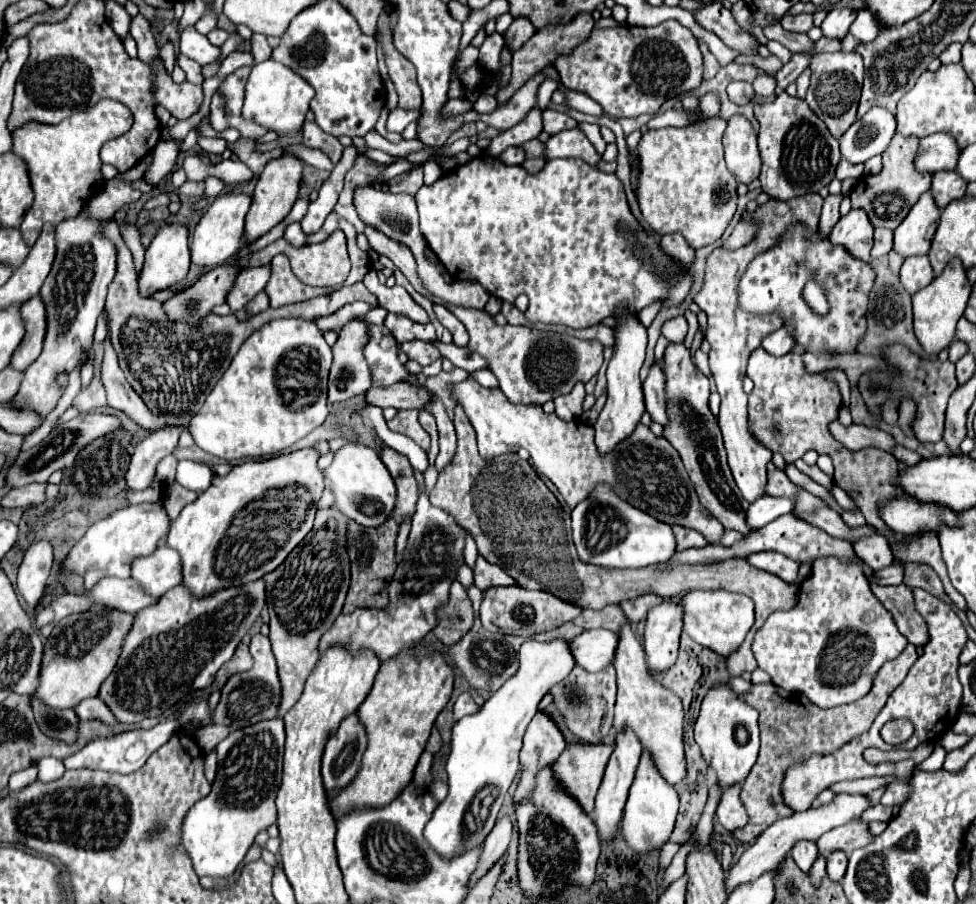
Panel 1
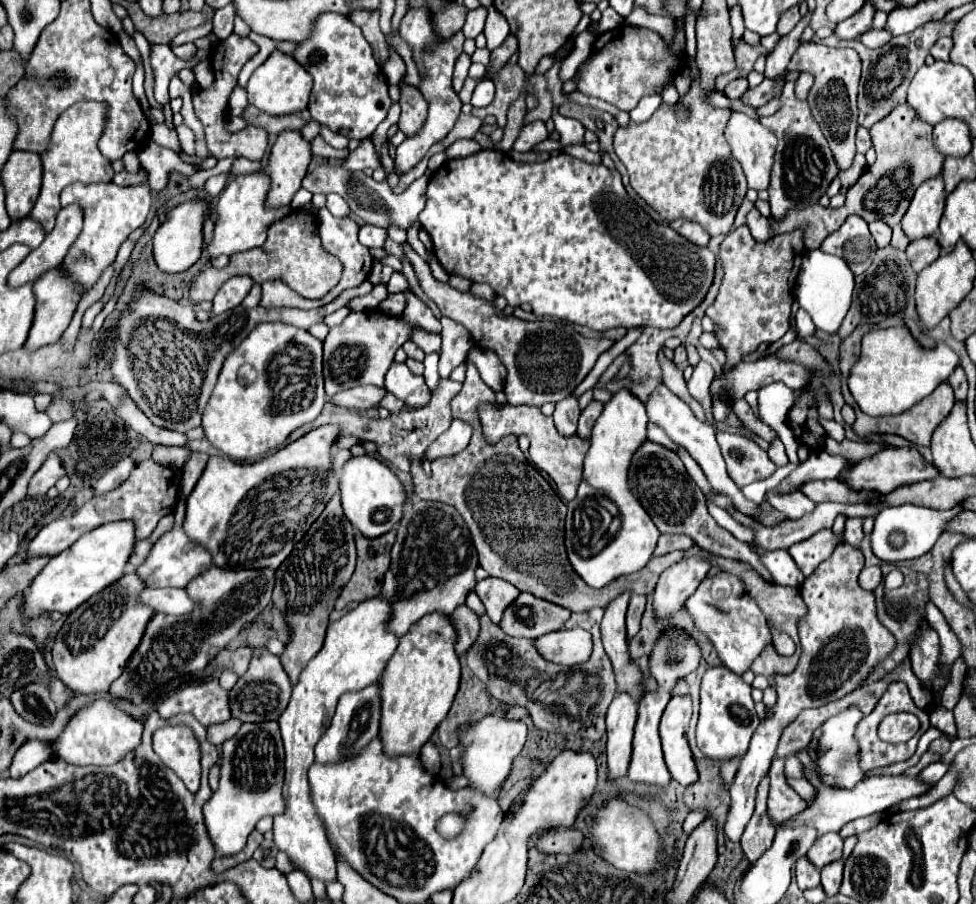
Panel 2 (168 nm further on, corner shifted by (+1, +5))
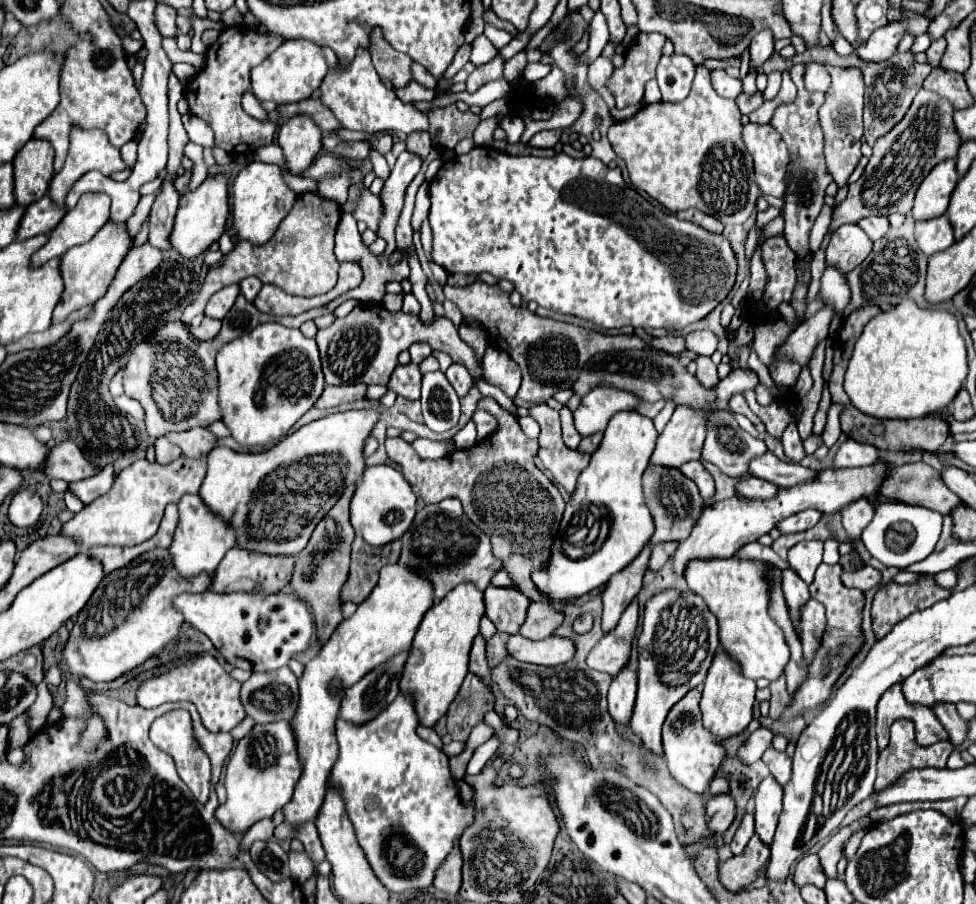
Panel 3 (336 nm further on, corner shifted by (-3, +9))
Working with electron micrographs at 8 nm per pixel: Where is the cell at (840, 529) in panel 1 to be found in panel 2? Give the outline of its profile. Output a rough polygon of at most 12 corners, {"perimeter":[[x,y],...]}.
{"perimeter":[[767,491],[765,501],[799,519],[815,509],[801,491]]}

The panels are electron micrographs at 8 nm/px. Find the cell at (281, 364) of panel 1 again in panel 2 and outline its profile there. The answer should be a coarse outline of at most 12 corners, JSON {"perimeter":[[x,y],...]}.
{"perimeter":[[259,323],[223,361],[205,437],[279,449],[327,403],[323,343]]}

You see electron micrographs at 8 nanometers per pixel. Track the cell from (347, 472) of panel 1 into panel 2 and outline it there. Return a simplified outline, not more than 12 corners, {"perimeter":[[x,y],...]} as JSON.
{"perimeter":[[375,457],[341,473],[345,517],[381,537],[403,517],[405,487]]}

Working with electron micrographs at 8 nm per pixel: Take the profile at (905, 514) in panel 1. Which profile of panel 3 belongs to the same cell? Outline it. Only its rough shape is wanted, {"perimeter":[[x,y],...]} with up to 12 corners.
{"perimeter":[[757,457],[749,473],[777,487],[805,485],[819,471],[779,461]]}

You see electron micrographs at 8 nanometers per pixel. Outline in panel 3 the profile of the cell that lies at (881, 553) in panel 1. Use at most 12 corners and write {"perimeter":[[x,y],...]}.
{"perimeter":[[865,499],[841,511],[847,537],[859,539],[875,511]]}

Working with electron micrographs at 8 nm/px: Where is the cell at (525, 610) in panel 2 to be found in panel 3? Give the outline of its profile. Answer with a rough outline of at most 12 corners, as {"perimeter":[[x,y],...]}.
{"perimeter":[[531,603],[519,633],[545,639],[563,623],[547,603]]}

